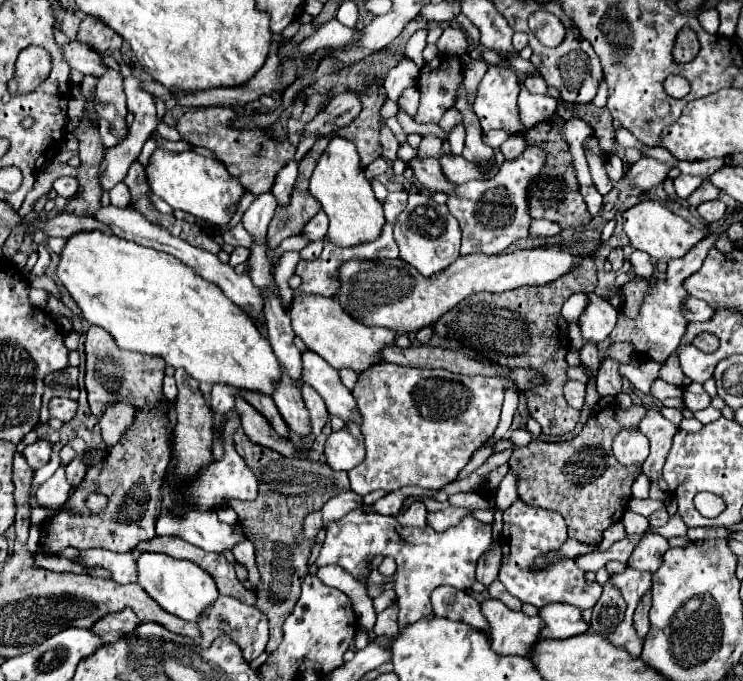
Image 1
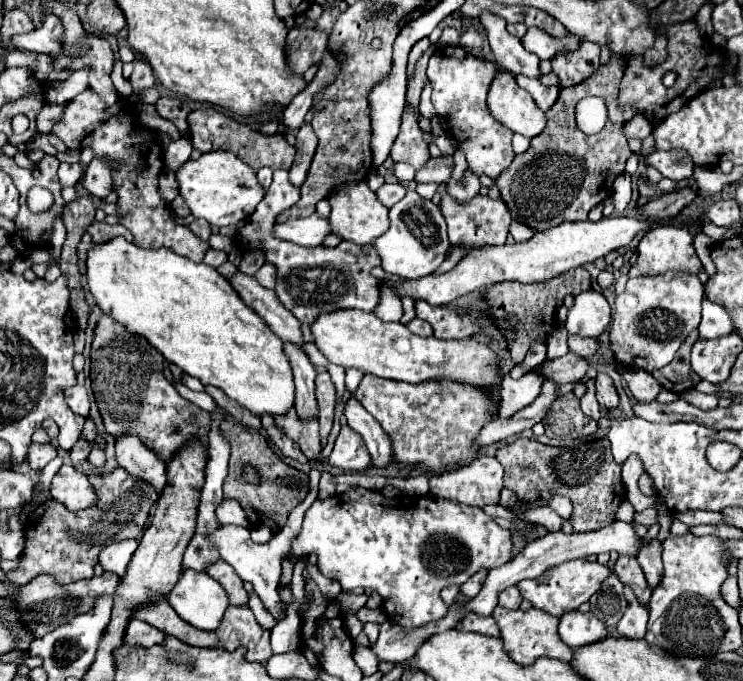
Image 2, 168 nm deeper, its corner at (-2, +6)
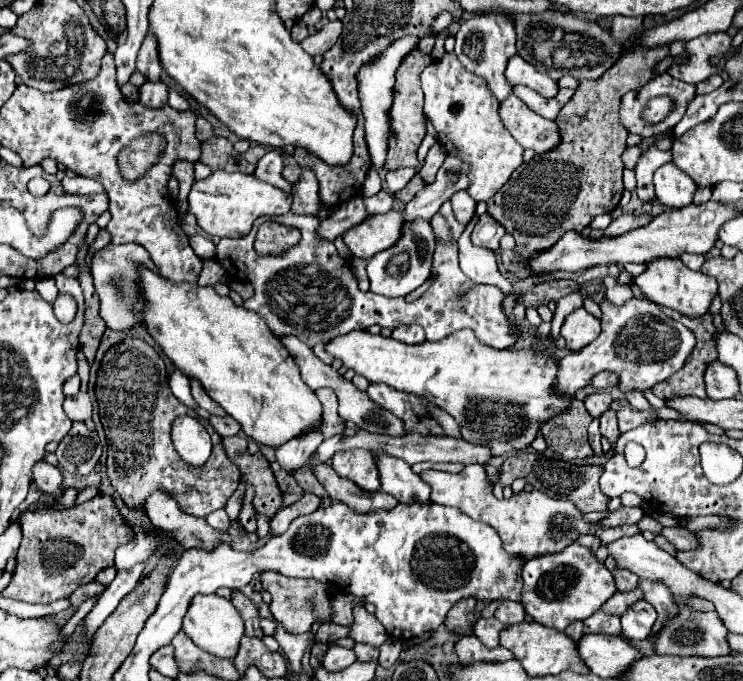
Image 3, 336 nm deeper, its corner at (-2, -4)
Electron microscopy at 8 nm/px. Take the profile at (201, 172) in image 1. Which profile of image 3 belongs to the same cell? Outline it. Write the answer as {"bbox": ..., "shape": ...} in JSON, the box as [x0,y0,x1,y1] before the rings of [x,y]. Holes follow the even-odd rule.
{"bbox":[188,172,292,238],"shape":[[[212,172],[206,180],[192,186],[188,194],[188,210],[196,216],[198,226],[218,238],[242,238],[250,232],[252,224],[260,216],[282,216],[292,208],[292,196],[268,182],[260,182],[252,174]]]}

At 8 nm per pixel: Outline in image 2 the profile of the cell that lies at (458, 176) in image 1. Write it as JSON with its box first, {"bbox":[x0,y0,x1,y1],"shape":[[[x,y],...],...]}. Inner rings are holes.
{"bbox":[414,156,454,182],"shape":[[[438,156],[438,158],[430,158],[430,162],[416,172],[414,180],[416,182],[448,182],[452,178],[452,170],[454,170],[454,158],[452,156]]]}

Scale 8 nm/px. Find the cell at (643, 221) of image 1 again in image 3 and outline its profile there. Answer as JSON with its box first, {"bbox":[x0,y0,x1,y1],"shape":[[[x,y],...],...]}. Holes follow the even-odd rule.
{"bbox":[634,260,718,318],"shape":[[[656,260],[650,262],[646,272],[634,278],[636,286],[642,288],[642,292],[656,304],[662,304],[666,308],[672,308],[688,318],[704,316],[712,304],[712,298],[718,294],[718,284],[712,276],[694,272],[682,264],[682,260]]]}

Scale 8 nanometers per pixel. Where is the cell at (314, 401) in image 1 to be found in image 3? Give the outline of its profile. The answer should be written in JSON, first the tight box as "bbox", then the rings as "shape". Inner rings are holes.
{"bbox":[316,388,346,438],"shape":[[[320,388],[320,390],[316,390],[316,396],[318,396],[318,400],[320,400],[322,406],[324,406],[322,426],[320,426],[322,436],[324,436],[324,438],[330,438],[330,436],[342,434],[346,422],[338,416],[338,400],[336,400],[334,392],[330,392],[330,388]]]}

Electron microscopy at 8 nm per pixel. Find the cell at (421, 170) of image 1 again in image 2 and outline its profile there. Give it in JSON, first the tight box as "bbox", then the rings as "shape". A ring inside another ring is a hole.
{"bbox":[390,104,430,170],"shape":[[[408,104],[402,114],[400,134],[392,146],[390,156],[394,162],[408,162],[416,170],[420,170],[430,160],[428,144],[422,140],[422,130],[418,128],[418,112]]]}

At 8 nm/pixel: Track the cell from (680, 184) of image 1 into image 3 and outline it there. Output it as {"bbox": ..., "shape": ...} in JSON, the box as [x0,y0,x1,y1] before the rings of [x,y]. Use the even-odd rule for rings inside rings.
{"bbox":[634,146,672,202],"shape":[[[648,146],[636,166],[634,166],[634,174],[636,174],[636,194],[642,202],[652,202],[654,196],[654,172],[662,165],[672,160],[671,151],[658,150],[656,146]]]}

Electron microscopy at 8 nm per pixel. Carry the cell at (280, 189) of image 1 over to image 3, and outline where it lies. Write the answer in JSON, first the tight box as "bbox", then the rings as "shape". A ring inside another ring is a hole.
{"bbox":[216,200,520,348],"shape":[[[450,200],[446,201],[439,212],[445,217],[450,228],[450,242],[442,242],[436,236],[436,250],[432,260],[432,284],[416,300],[390,300],[374,292],[360,292],[356,278],[350,270],[348,260],[336,254],[332,242],[318,236],[320,220],[316,216],[276,216],[274,222],[290,228],[298,228],[302,240],[298,246],[288,250],[284,256],[258,256],[254,250],[256,230],[262,222],[272,218],[260,218],[254,222],[254,228],[244,238],[222,238],[216,244],[216,260],[234,280],[244,280],[254,286],[254,296],[244,300],[244,308],[254,310],[264,318],[270,330],[278,336],[296,336],[298,340],[314,346],[328,344],[336,336],[342,336],[352,330],[366,330],[372,324],[382,328],[396,328],[404,324],[418,324],[426,332],[426,340],[442,340],[456,330],[472,328],[484,344],[492,348],[510,348],[518,342],[520,330],[508,320],[502,308],[504,292],[496,286],[474,284],[464,276],[458,266],[458,238],[465,230],[454,213]]]}

